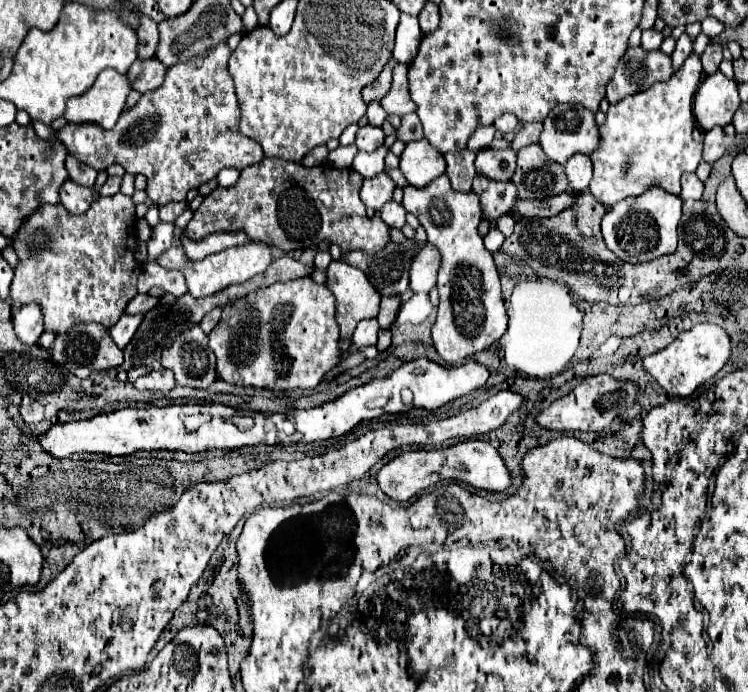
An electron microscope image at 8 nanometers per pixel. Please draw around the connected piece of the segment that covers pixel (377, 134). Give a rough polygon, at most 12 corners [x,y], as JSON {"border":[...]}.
{"border":[[368,124],[358,130],[354,144],[374,152],[384,144],[382,128]]}

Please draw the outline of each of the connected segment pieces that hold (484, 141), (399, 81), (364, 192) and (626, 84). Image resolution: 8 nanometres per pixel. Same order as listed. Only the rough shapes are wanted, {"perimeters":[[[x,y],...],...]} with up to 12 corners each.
{"perimeters":[[[494,126],[478,128],[468,140],[468,150],[490,148]],[[408,66],[394,68],[390,92],[382,108],[390,116],[404,116],[416,110],[408,92]],[[382,172],[364,180],[360,198],[380,212],[392,200],[396,184]],[[628,48],[608,82],[616,104],[672,76],[670,56]]]}

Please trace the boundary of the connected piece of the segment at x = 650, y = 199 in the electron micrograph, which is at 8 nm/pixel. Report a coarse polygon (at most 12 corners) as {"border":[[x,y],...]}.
{"border":[[660,188],[602,218],[606,246],[644,264],[676,252],[682,200]]}

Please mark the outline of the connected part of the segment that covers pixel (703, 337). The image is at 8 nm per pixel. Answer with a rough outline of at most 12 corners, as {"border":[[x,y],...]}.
{"border":[[696,324],[648,356],[668,394],[688,398],[726,366],[732,342]]}

